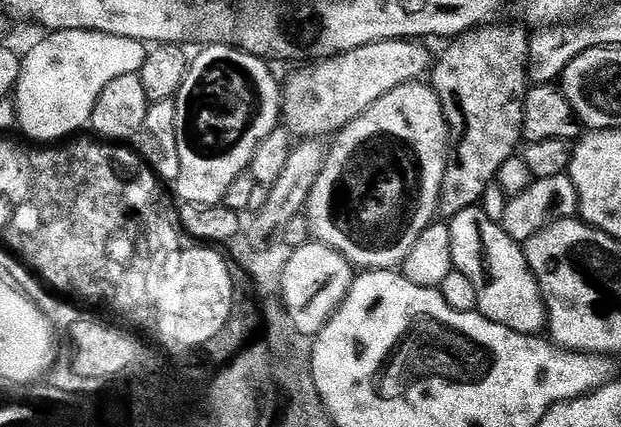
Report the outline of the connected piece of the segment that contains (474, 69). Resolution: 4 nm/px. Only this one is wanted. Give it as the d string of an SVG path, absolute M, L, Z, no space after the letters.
M499 26L477 27L450 40L429 75L453 136L453 150L439 194L438 214L447 221L465 209L479 207L485 191L498 180L501 165L521 147L523 104L529 90L525 66L529 39L526 34Z

